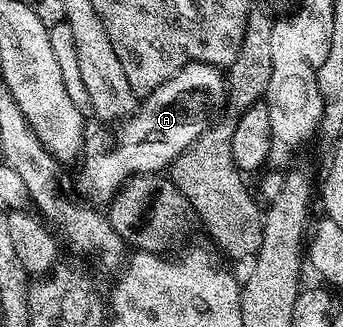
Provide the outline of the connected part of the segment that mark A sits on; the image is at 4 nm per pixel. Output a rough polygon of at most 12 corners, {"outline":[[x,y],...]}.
{"outline":[[187,64],[145,97],[104,154],[85,139],[76,186],[105,207],[165,171],[223,107],[225,79]]}

